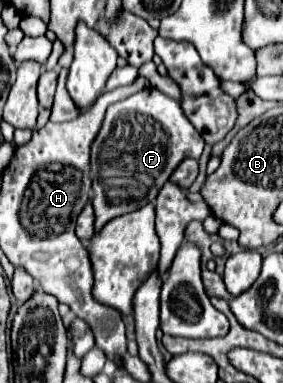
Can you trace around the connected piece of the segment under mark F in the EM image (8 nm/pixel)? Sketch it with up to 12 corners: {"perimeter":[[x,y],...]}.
{"perimeter":[[157,88],[91,146],[95,230],[153,202],[203,138]]}

